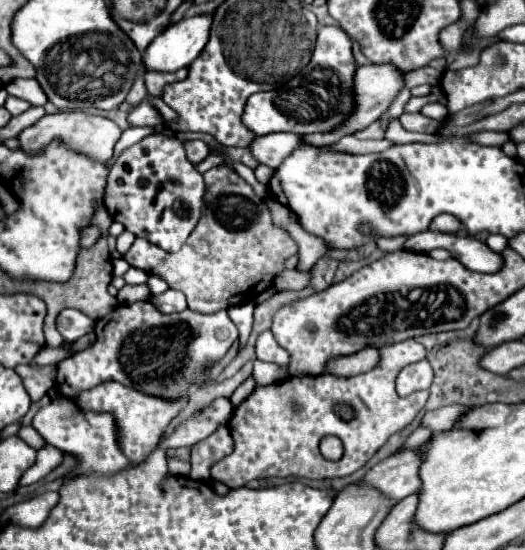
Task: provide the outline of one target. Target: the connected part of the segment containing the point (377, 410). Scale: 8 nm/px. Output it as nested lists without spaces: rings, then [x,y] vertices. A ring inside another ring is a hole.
[[[405,340],[393,346],[385,346],[381,348],[381,366],[377,366],[377,370],[371,370],[369,374],[359,374],[359,376],[351,376],[351,378],[337,378],[333,374],[325,374],[325,376],[313,376],[313,378],[289,378],[285,382],[275,382],[269,386],[257,386],[253,390],[253,394],[243,400],[235,410],[233,416],[229,420],[229,432],[235,440],[235,450],[233,454],[225,456],[223,460],[219,460],[213,468],[211,468],[211,478],[217,482],[223,482],[229,488],[239,488],[245,486],[249,480],[255,478],[271,478],[271,476],[295,476],[295,478],[337,478],[337,476],[349,476],[355,470],[359,470],[365,462],[369,462],[373,458],[373,454],[397,432],[401,432],[407,424],[411,424],[411,420],[419,414],[419,410],[425,406],[429,392],[415,392],[407,398],[401,398],[395,392],[395,378],[397,374],[413,364],[423,360],[427,354],[425,346],[421,346],[415,340]],[[293,402],[299,406],[299,412],[295,412],[291,406]],[[345,404],[353,408],[353,418],[349,422],[343,422],[337,414],[335,414],[335,406]],[[327,434],[335,434],[339,438],[343,438],[343,446],[345,446],[345,454],[341,460],[331,462],[325,460],[319,452],[319,438],[327,436]]]

